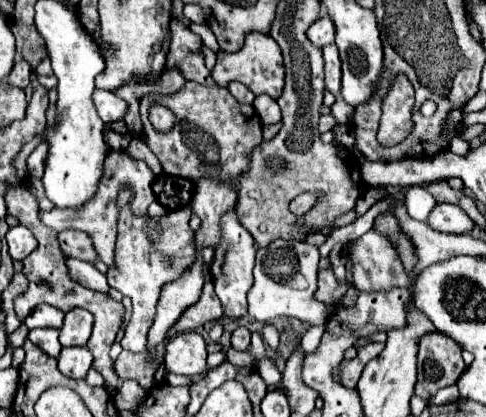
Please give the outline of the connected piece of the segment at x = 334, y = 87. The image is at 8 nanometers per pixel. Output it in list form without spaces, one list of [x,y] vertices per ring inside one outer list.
[[[328,44],[322,48],[324,52],[324,62],[326,62],[326,88],[332,94],[340,92],[340,58],[338,58],[338,48],[336,44]]]

